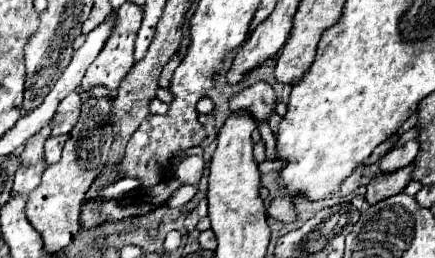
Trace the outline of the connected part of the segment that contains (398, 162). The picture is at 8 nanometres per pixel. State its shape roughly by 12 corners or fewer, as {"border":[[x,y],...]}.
{"border":[[418,141],[388,151],[380,159],[382,173],[406,167],[418,155]]}

